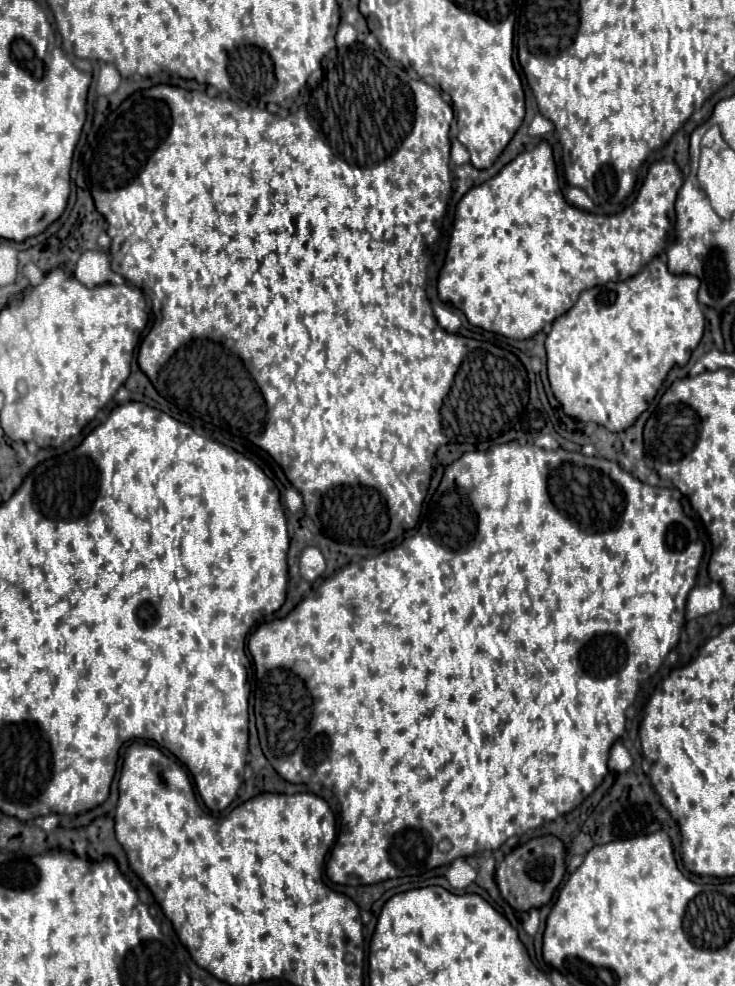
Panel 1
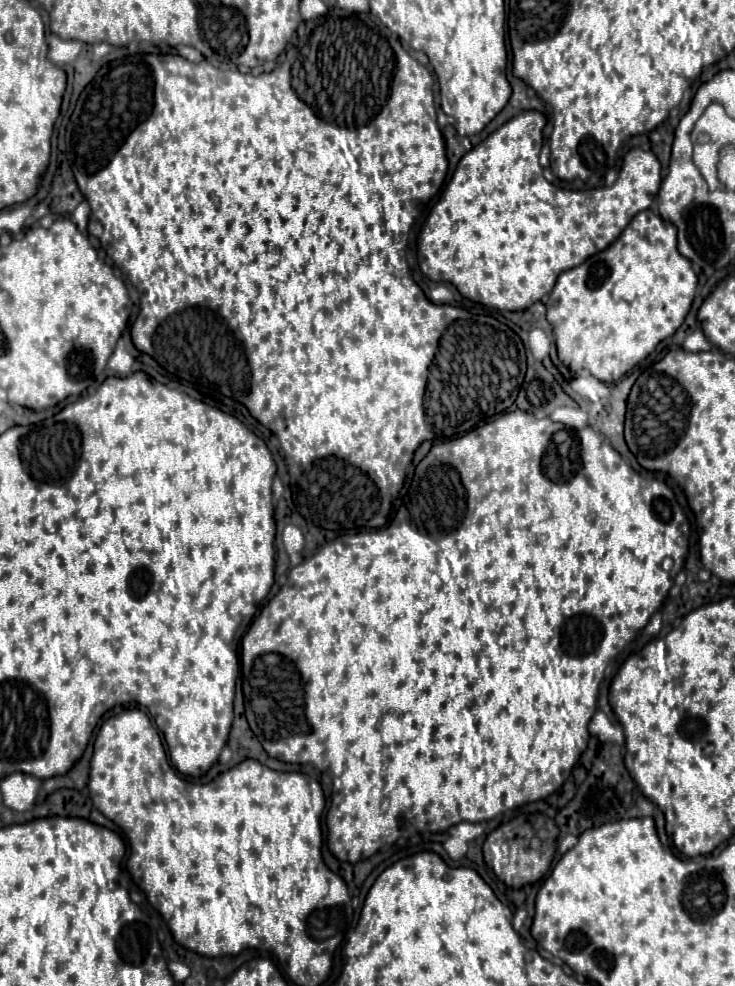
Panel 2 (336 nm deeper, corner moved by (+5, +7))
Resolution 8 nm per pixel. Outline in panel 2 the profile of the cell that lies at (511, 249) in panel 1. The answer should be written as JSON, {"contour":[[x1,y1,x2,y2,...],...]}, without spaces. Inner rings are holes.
{"contour":[[525,110,459,160,451,182,433,206,419,234,417,260,427,278,435,282,447,280,465,298,497,310,525,310,551,292,561,272,585,262,593,252,607,248,637,212,651,206,653,194,657,194,661,184,661,166,653,152,631,148,611,186,595,190,563,190,545,180,539,164,543,126,545,116,541,112]]}

